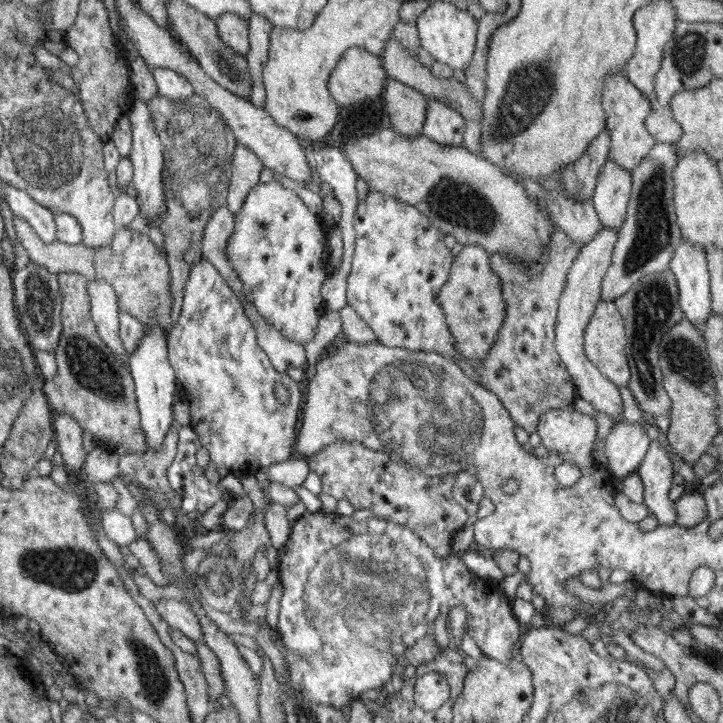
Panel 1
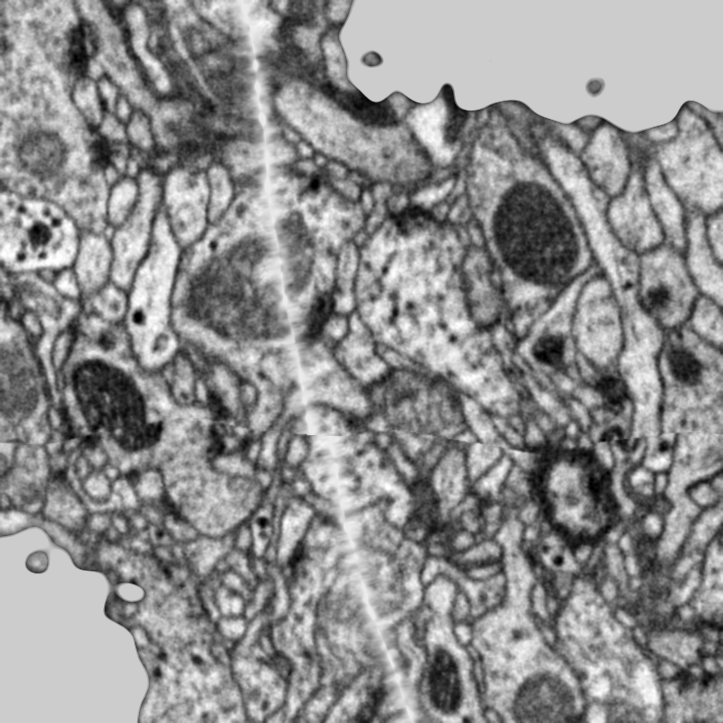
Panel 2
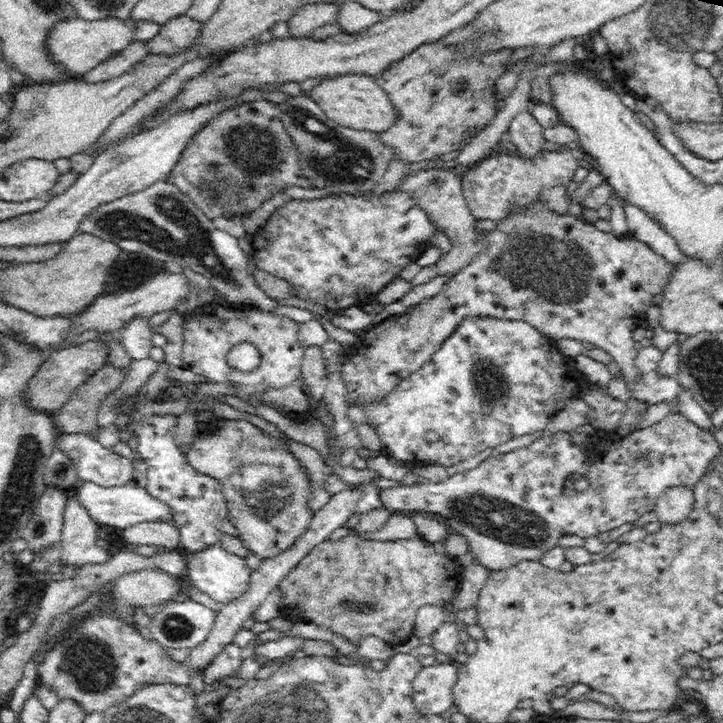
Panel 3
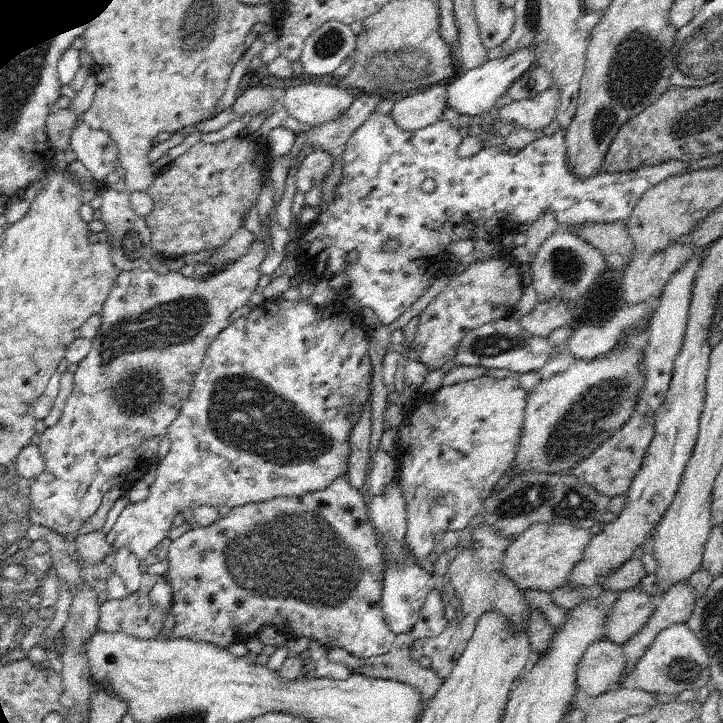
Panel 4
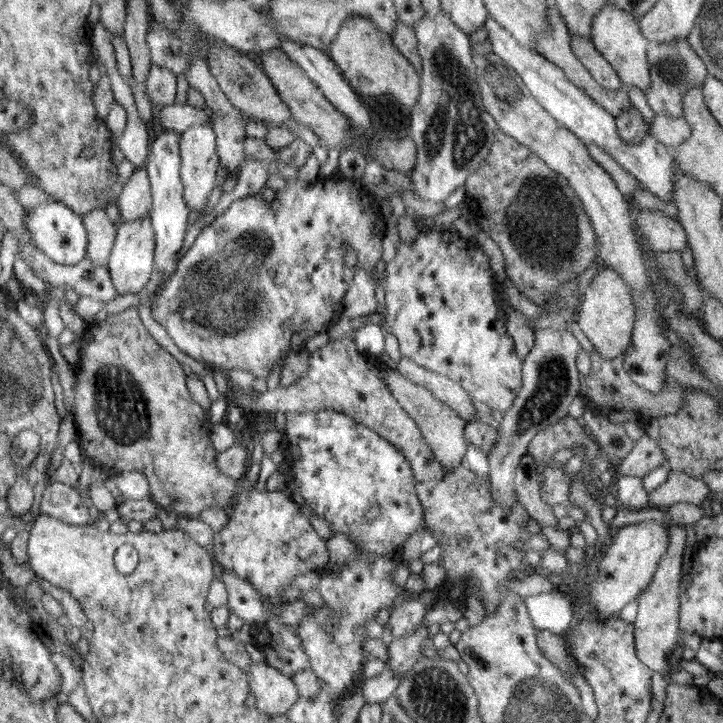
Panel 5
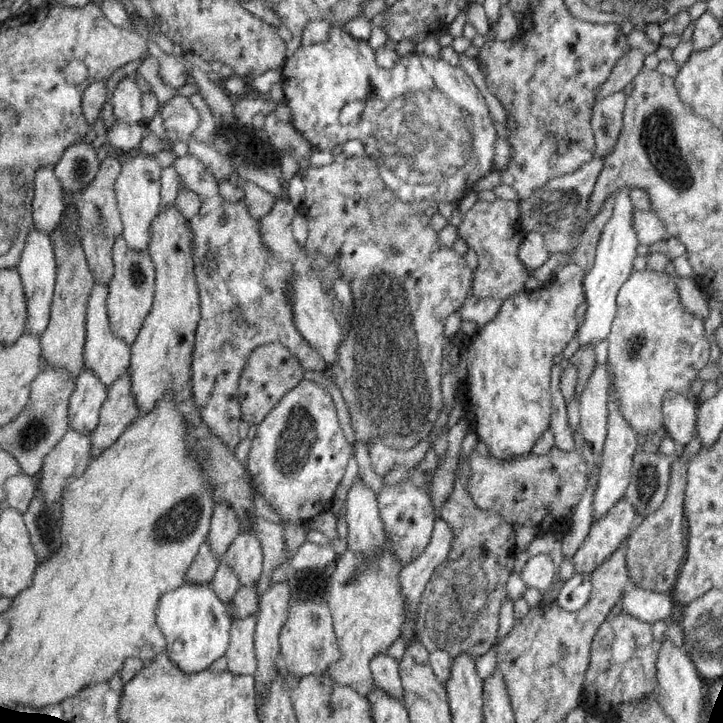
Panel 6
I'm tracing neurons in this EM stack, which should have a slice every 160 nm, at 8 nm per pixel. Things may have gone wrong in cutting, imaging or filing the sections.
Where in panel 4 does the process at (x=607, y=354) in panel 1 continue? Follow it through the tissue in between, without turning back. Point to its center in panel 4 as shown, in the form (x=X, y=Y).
(x=542, y=559)

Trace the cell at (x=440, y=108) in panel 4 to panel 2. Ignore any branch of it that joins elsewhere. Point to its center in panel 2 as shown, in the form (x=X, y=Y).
(x=125, y=196)

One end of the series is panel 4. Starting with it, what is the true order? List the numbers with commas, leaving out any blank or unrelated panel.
4, 3, 5, 2, 1, 6

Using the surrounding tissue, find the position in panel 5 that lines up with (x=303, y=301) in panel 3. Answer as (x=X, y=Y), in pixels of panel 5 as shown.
(x=407, y=291)

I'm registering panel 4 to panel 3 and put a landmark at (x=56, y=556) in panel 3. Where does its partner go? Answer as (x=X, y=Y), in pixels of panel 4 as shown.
(x=476, y=18)

